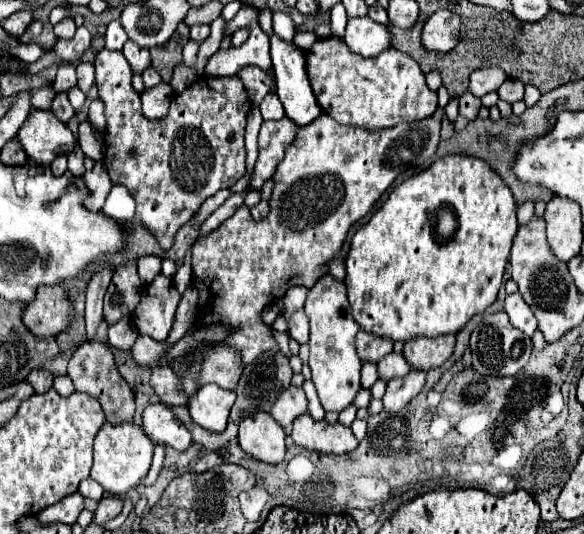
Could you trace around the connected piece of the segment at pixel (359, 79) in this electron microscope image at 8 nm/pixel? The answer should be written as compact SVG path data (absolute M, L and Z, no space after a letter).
M329 36L319 40L307 52L307 72L319 106L323 108L325 114L329 114L339 124L359 126L365 130L381 130L381 128L397 126L401 122L423 120L425 116L431 116L437 108L437 92L427 88L423 70L419 68L419 64L415 64L415 60L411 60L411 56L407 56L405 52L399 52L397 48L389 48L387 52L381 52L375 58L363 58L353 54L347 48L347 44L343 44L341 38Z

